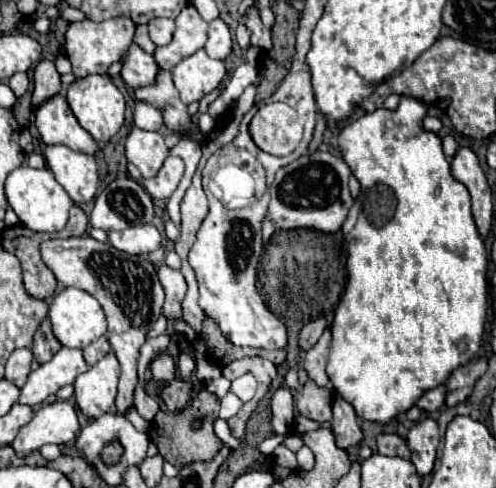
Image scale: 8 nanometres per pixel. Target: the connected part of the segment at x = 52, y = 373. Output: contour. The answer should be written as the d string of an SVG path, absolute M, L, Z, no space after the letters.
M62 346L50 362L40 364L30 372L28 382L20 390L20 404L36 406L48 398L48 394L56 394L62 386L74 384L76 376L86 372L88 366L82 358L82 350Z

